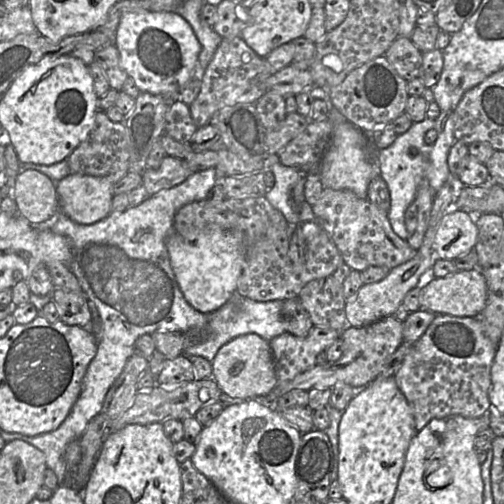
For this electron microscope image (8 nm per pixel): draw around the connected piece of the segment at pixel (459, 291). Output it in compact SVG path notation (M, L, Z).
M479 268L431 279L420 290L420 309L436 314L475 317L486 306L488 287Z

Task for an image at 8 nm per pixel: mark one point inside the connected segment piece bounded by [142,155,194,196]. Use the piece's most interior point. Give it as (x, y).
(173, 171)

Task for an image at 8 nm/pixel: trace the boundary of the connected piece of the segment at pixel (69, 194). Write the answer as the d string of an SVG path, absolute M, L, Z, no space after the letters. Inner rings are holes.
M69 174L56 183L59 209L73 222L94 224L111 213L113 187L104 177Z

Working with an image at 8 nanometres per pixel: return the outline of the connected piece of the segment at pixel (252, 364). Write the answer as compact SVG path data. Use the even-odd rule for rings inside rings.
M256 334L242 335L223 345L211 365L212 378L228 400L268 398L278 383L269 343Z

